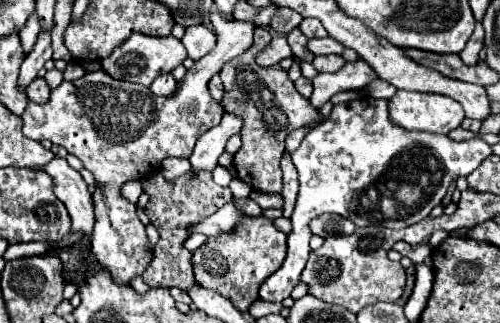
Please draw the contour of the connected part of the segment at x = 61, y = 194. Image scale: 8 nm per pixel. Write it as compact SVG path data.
M55 158L47 166L41 166L37 170L45 170L53 178L55 196L67 206L73 230L83 232L85 238L89 238L95 224L95 206L81 174L61 158Z

